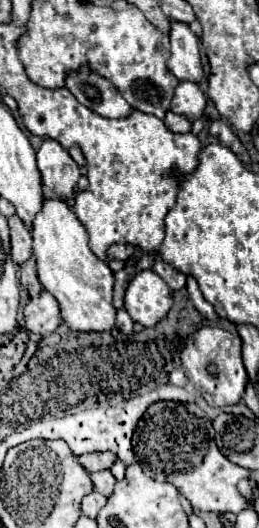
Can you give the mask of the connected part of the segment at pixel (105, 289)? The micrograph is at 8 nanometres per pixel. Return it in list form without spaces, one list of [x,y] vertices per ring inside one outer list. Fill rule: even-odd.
[[[46,199],[42,211],[34,219],[32,237],[32,253],[38,261],[38,279],[58,301],[62,321],[72,331],[110,331],[116,315],[112,305],[114,273],[90,251],[86,229],[80,225],[70,205],[58,199]]]

